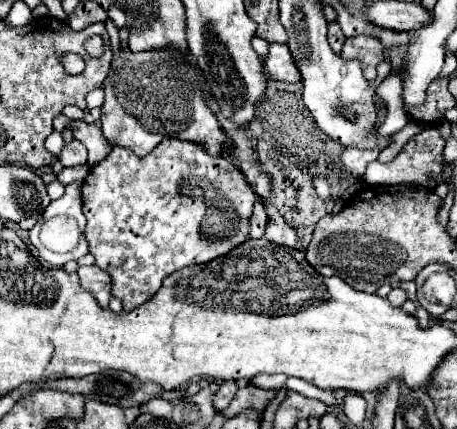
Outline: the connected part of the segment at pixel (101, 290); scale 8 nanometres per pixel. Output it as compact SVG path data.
M91 265L91 267L79 267L77 271L81 285L85 285L85 289L89 289L101 307L109 305L111 299L111 277L109 273L105 273L101 267Z

